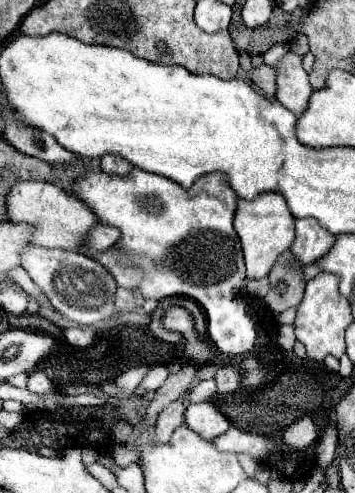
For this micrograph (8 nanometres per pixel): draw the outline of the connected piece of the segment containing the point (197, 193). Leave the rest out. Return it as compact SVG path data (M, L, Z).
M133 168L125 176L91 170L71 184L71 194L87 204L87 208L91 208L99 224L115 226L121 230L117 248L123 250L123 254L119 254L117 262L123 266L135 266L143 272L139 284L143 298L193 298L205 310L205 316L211 322L211 342L219 352L243 356L255 348L257 322L251 318L247 304L243 300L235 300L245 280L245 262L239 248L239 238L233 230L237 196L231 192L231 188L227 188L223 176L203 176L193 184L191 190L183 190L177 184L171 184L171 180L163 180L163 176L155 176L139 168Z

